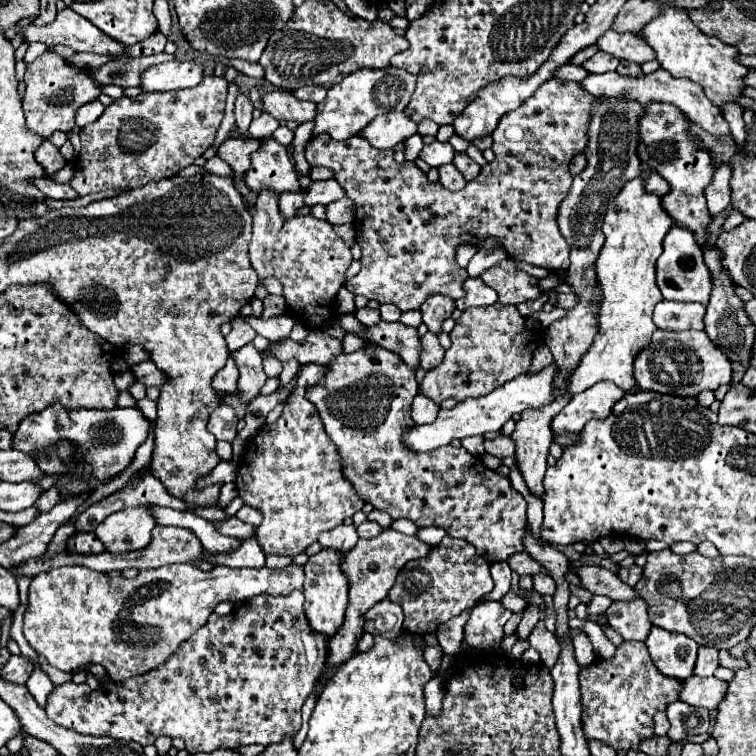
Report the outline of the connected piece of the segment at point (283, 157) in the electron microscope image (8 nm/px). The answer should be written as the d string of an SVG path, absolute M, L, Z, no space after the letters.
M272 134L260 138L262 146L252 156L252 166L246 174L246 182L252 190L270 188L278 196L282 190L298 190L298 174L288 158L286 146L278 144Z

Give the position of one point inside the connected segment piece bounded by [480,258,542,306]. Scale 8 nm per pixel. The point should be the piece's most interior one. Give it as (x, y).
(513, 285)

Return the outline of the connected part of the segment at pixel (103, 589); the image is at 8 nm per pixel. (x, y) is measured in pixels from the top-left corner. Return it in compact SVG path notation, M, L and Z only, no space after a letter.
M166 564L162 568L140 570L138 576L130 580L114 574L94 572L82 566L64 566L58 570L48 570L30 582L30 606L24 616L24 636L50 666L62 672L74 672L84 664L100 664L106 668L112 680L124 682L166 662L166 658L170 658L170 654L174 654L174 650L178 650L178 646L206 622L218 602L242 602L260 594L288 596L292 590L300 590L302 582L304 568L298 564L290 564L284 570L274 570L268 566L216 566L210 572L202 572L196 564Z

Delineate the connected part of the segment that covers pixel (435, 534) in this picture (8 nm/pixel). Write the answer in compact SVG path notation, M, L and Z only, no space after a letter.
M430 526L430 528L420 528L420 532L418 532L416 536L424 538L424 542L430 542L432 546L438 546L438 542L440 542L446 534L448 534L448 532L446 532L444 528L440 528L440 526Z

